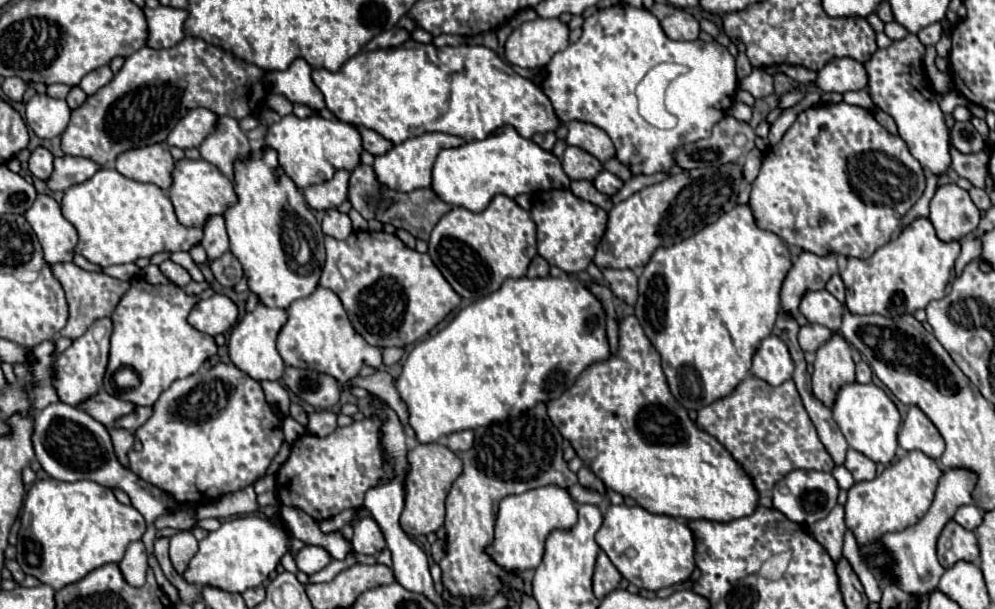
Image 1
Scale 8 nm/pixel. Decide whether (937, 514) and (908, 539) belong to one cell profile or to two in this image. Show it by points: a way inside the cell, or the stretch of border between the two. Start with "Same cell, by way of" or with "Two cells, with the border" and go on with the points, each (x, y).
Same cell, by way of (922, 528)

